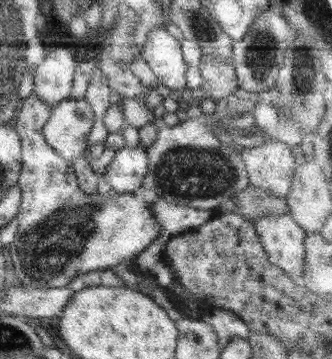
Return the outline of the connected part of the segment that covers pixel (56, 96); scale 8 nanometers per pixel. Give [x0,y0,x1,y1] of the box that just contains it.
[34,46,77,108]

